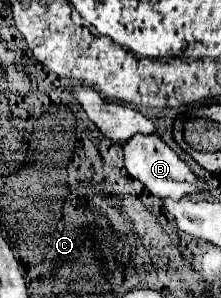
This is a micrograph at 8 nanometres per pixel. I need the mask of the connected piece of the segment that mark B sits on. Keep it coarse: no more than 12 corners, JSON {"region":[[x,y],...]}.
{"region":[[157,134],[123,144],[127,172],[157,198],[203,182]]}

